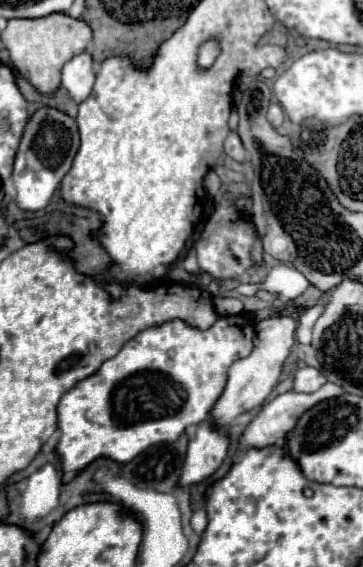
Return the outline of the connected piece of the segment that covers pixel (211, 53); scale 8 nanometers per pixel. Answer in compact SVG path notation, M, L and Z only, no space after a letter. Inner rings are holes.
M209 38L209 40L205 40L205 42L201 44L199 52L197 52L197 64L199 64L199 68L201 68L201 70L211 68L219 54L221 54L219 38Z

